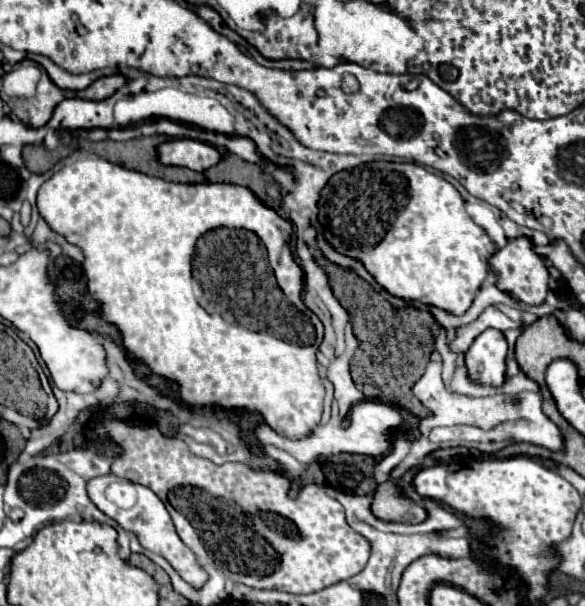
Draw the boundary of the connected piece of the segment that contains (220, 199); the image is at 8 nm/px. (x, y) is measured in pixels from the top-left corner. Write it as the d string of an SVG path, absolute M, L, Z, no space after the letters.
M81 156L73 162L67 162L59 172L55 172L41 188L39 188L39 194L37 194L37 206L39 206L39 212L41 216L47 220L47 224L63 234L71 244L79 246L83 252L85 252L85 262L83 262L83 270L85 270L85 276L87 276L87 288L89 288L89 294L101 302L101 308L103 308L103 318L107 322L113 322L121 334L123 334L123 346L129 354L137 356L139 360L143 360L155 374L163 376L163 378L171 378L173 382L179 384L179 396L183 402L187 402L189 406L223 406L223 408L245 408L245 410L251 410L251 412L261 412L265 422L277 430L279 434L287 436L287 438L303 438L311 432L313 426L319 424L321 420L321 412L323 412L323 396L325 396L325 388L319 380L319 374L317 374L317 358L315 352L315 344L311 350L303 350L303 346L299 344L289 344L285 340L279 340L277 336L273 334L253 334L251 330L245 330L241 326L235 326L235 324L229 324L225 322L221 316L213 316L213 314L207 314L199 302L195 300L193 296L193 272L191 272L191 262L193 262L193 252L195 252L195 246L197 246L197 240L209 232L209 230L215 230L215 228L243 228L243 230L251 230L255 232L261 242L265 244L267 248L267 254L269 254L269 262L275 270L275 278L277 278L277 284L281 290L303 290L303 270L299 268L299 264L293 260L293 252L291 252L291 222L287 222L285 218L281 218L273 208L265 206L247 186L237 186L237 184L225 184L225 182L217 182L217 184L179 184L179 182L167 182L163 178L155 178L155 176L147 176L147 174L141 174L141 172L135 172L135 170L129 170L105 160L105 158L99 158L99 156Z

